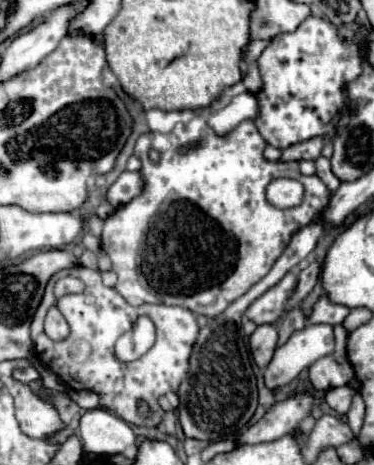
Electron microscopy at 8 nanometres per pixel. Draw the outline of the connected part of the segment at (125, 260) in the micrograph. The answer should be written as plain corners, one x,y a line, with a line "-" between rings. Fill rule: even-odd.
195,116
189,124
177,124
175,130
171,134
161,134
161,132
147,132
143,134
137,144
135,144
135,154
141,158
143,166
141,166
141,174
143,174
143,180
145,180
145,188
143,192
133,198
131,202
127,202
125,206
119,206
103,224
103,234
101,234
101,248
103,252
111,258
113,262
113,272
117,272
119,280
117,280
117,286
115,290
133,306
141,306
141,304
167,304
167,306
181,306
181,308
187,308
195,314
203,314
207,318
217,318
233,300
237,300
239,296
243,296
255,282
259,282
267,272
269,268
273,266
273,262
281,256
281,252
285,250
285,246
289,244
291,236
301,230
303,226
309,226
317,214
321,214
321,210
329,204
329,198
331,198
331,192
325,188
325,184
317,178
317,176
303,176
299,172
299,164
297,162
269,162
265,160
263,156
263,150
265,150
265,140
261,138
259,130
255,130
255,124
251,120
245,120
241,122
233,132
229,132
227,136
217,136
209,126
207,122
203,120
203,116
-
181,146
187,146
189,150
179,154
179,148
-
149,150
159,150
161,158
159,162
151,162
149,158
-
279,176
289,176
289,178
297,178
303,182
305,186
305,198
303,198
303,204
301,206
295,206
295,208
287,208
287,210
277,210
275,206
271,206
265,198
265,186
279,178

